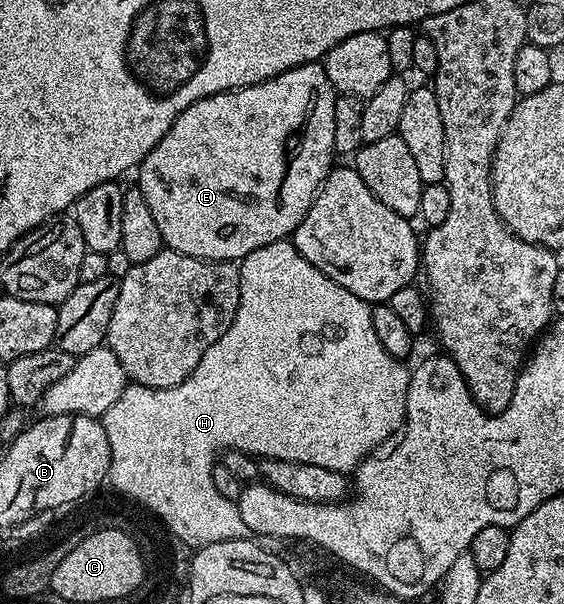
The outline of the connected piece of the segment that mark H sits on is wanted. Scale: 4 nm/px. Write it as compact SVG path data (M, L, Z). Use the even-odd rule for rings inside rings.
M290 239L268 243L268 247L260 247L260 251L252 251L247 257L243 257L238 265L238 278L240 295L236 315L228 331L224 331L224 335L220 335L220 339L212 343L208 351L204 351L204 359L196 363L196 371L192 371L192 375L188 375L184 383L167 389L149 389L143 385L127 384L120 399L116 399L116 403L112 403L112 407L108 407L108 411L102 414L100 420L108 435L110 448L108 481L111 486L138 493L142 489L142 469L146 469L146 461L158 461L158 465L166 461L166 467L150 467L150 475L144 475L144 483L148 483L148 477L172 477L172 473L201 471L206 473L206 489L216 489L216 483L212 483L212 477L208 477L208 473L212 473L215 467L215 462L210 461L210 452L213 449L218 449L217 451L240 449L255 459L275 457L281 461L312 463L316 467L328 467L332 471L349 474L377 450L374 449L377 445L382 445L389 439L390 432L394 428L397 430L403 424L411 370L405 369L402 366L405 364L399 358L388 355L388 351L380 347L380 339L376 339L376 330L372 327L371 306L367 302L361 301L356 295L340 287L336 279L328 279L324 271L312 267L312 263L308 263L308 259L300 255L300 251Z

